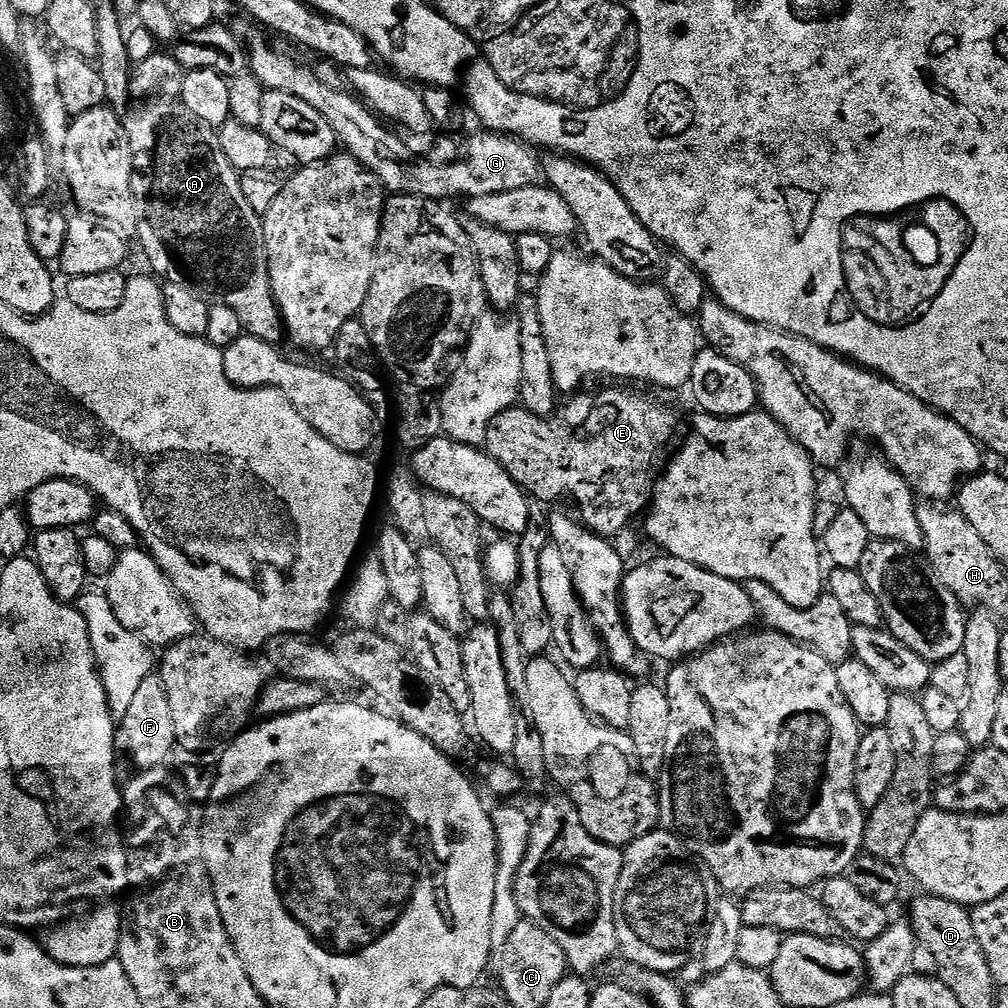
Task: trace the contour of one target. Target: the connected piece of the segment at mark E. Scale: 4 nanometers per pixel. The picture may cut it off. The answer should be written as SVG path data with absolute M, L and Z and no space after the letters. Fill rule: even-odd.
M616 387L620 388L610 388L597 396L577 395L573 404L565 408L563 405L549 417L535 416L522 406L508 408L490 422L483 442L488 455L503 466L529 497L560 500L572 496L579 519L591 532L605 538L616 538L636 515L639 517L649 507L658 477L670 460L668 447L676 436L676 416L666 405L659 404L652 396L631 392L628 389L631 387Z

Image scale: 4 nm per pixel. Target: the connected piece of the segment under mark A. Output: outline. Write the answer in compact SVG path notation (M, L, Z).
M164 98L159 102L148 102L145 108L140 108L137 112L132 112L129 116L123 117L124 129L130 138L130 150L132 151L132 189L134 190L134 202L136 203L136 227L135 235L140 235L140 244L144 247L144 256L148 259L148 264L153 268L161 281L182 282L191 288L197 288L199 292L209 301L225 304L238 314L242 321L245 333L258 338L267 344L279 345L280 339L283 341L286 336L286 329L280 318L280 308L276 305L276 300L272 297L272 287L270 286L270 274L268 273L268 255L264 245L264 234L262 231L262 216L257 205L246 194L242 194L240 185L240 173L234 166L230 166L230 158L222 154L220 145L220 134L215 127L207 125L202 118L190 114L186 106L172 98Z

